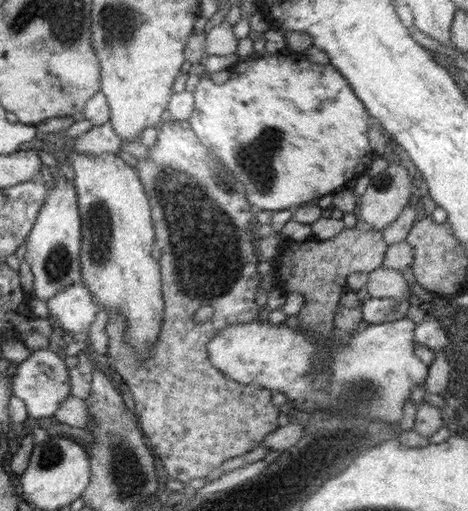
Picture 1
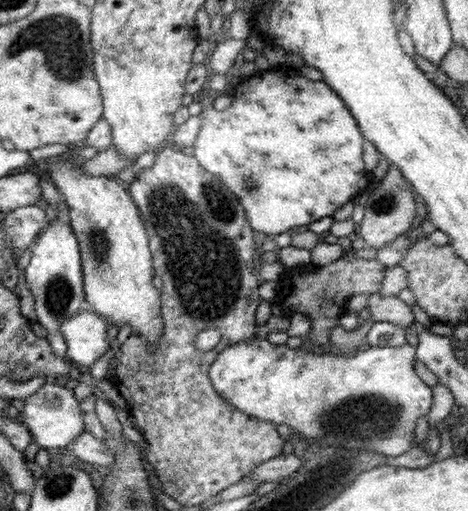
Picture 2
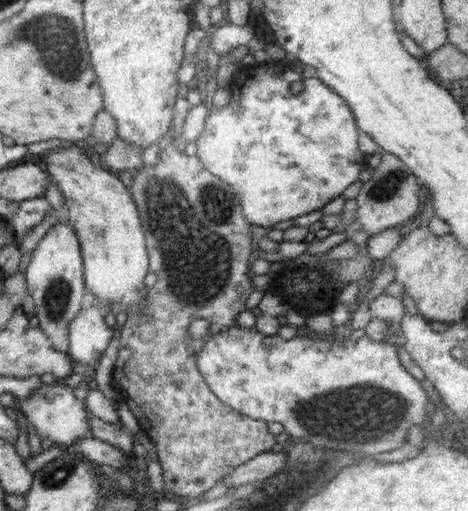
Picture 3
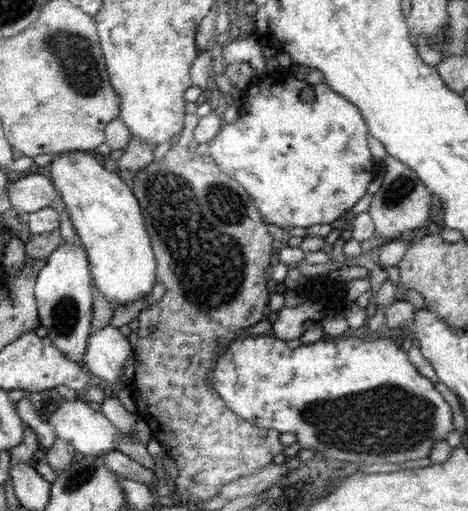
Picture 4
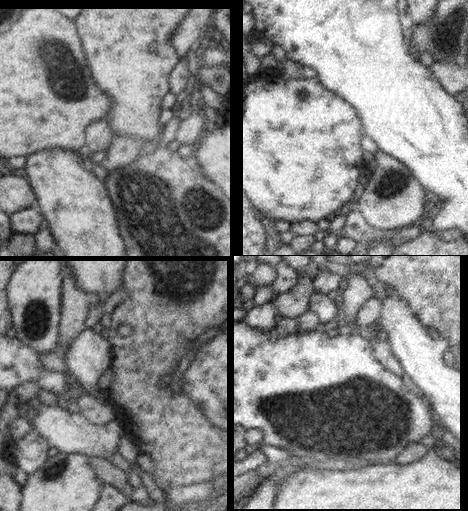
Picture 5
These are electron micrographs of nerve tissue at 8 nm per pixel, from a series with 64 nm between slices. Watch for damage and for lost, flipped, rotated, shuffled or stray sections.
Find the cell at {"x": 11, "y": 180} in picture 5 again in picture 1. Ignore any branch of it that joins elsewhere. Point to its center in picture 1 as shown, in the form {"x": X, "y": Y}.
{"x": 23, "y": 167}

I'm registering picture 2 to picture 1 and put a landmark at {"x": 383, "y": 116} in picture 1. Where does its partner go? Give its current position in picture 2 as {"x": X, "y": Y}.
{"x": 381, "y": 140}

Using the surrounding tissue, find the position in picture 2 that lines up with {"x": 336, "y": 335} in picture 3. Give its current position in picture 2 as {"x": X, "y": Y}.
{"x": 345, "y": 338}

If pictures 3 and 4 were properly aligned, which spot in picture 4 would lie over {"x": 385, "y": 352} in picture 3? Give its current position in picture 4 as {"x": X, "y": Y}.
{"x": 402, "y": 356}

